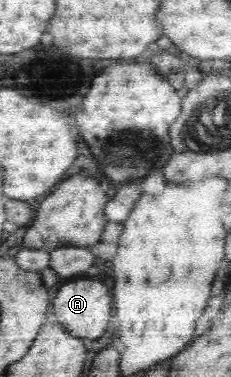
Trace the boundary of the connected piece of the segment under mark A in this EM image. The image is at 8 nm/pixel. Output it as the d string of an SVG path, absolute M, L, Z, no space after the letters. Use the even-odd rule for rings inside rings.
M85 278L77 281L67 281L62 284L57 290L52 305L60 325L68 331L68 335L98 339L106 331L106 323L111 318L112 298L110 289L104 283Z

